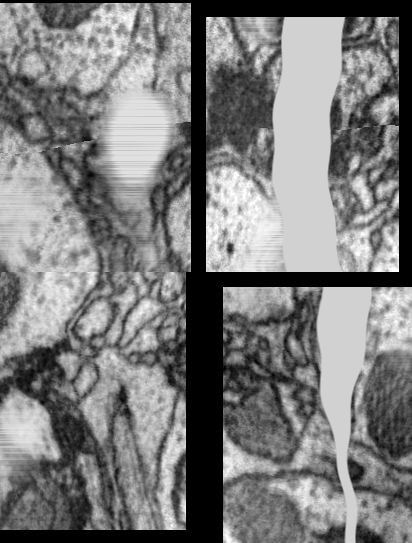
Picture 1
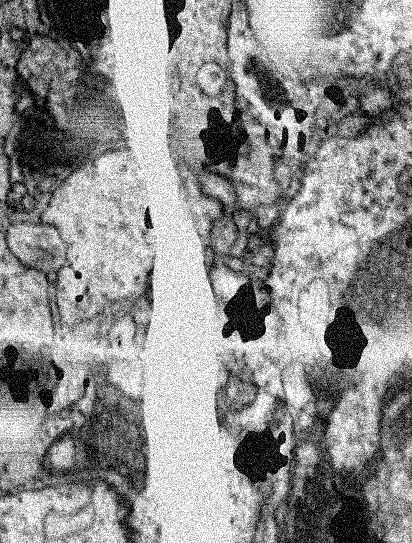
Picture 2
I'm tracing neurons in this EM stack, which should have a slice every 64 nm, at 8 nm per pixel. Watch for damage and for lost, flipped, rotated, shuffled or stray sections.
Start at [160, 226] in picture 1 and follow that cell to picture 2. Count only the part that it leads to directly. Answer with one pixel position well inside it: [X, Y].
[213, 184]

